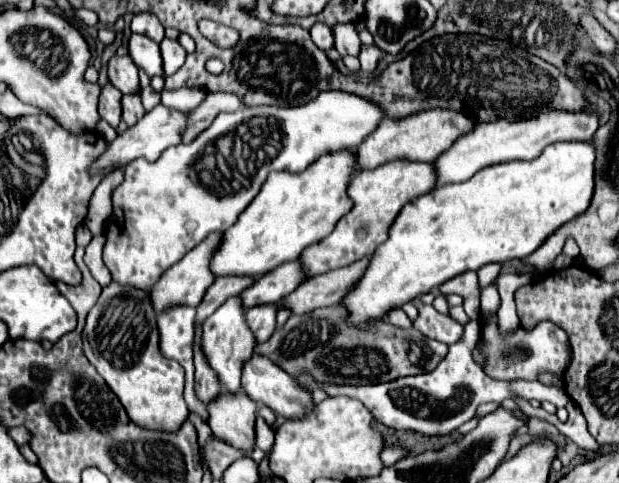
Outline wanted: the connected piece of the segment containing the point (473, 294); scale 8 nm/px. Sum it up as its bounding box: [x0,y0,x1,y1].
[440,272,480,320]

